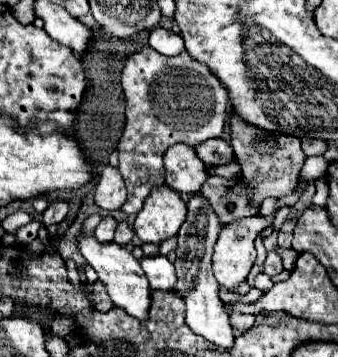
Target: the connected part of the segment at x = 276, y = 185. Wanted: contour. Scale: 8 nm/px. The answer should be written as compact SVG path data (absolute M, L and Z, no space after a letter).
M231 117L231 147L235 151L237 163L243 169L243 181L251 189L251 205L261 209L265 197L283 197L290 195L299 181L299 171L305 161L301 149L301 139L281 133L263 133L251 125L243 125L237 117Z

